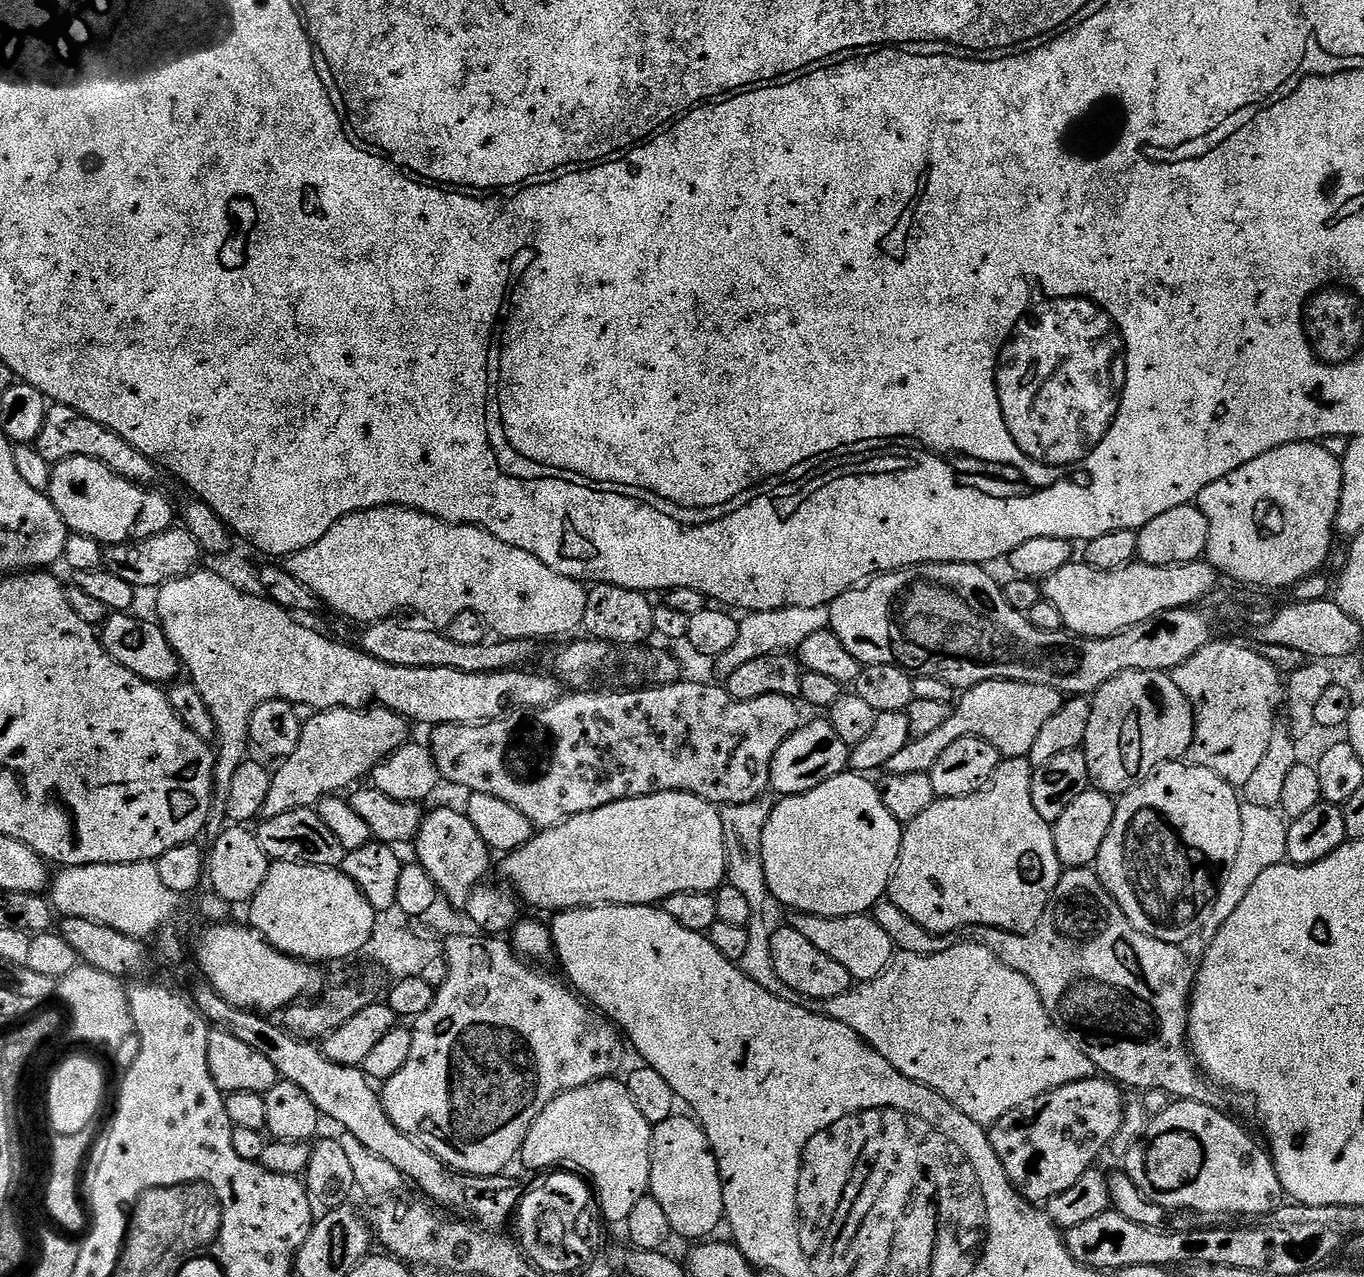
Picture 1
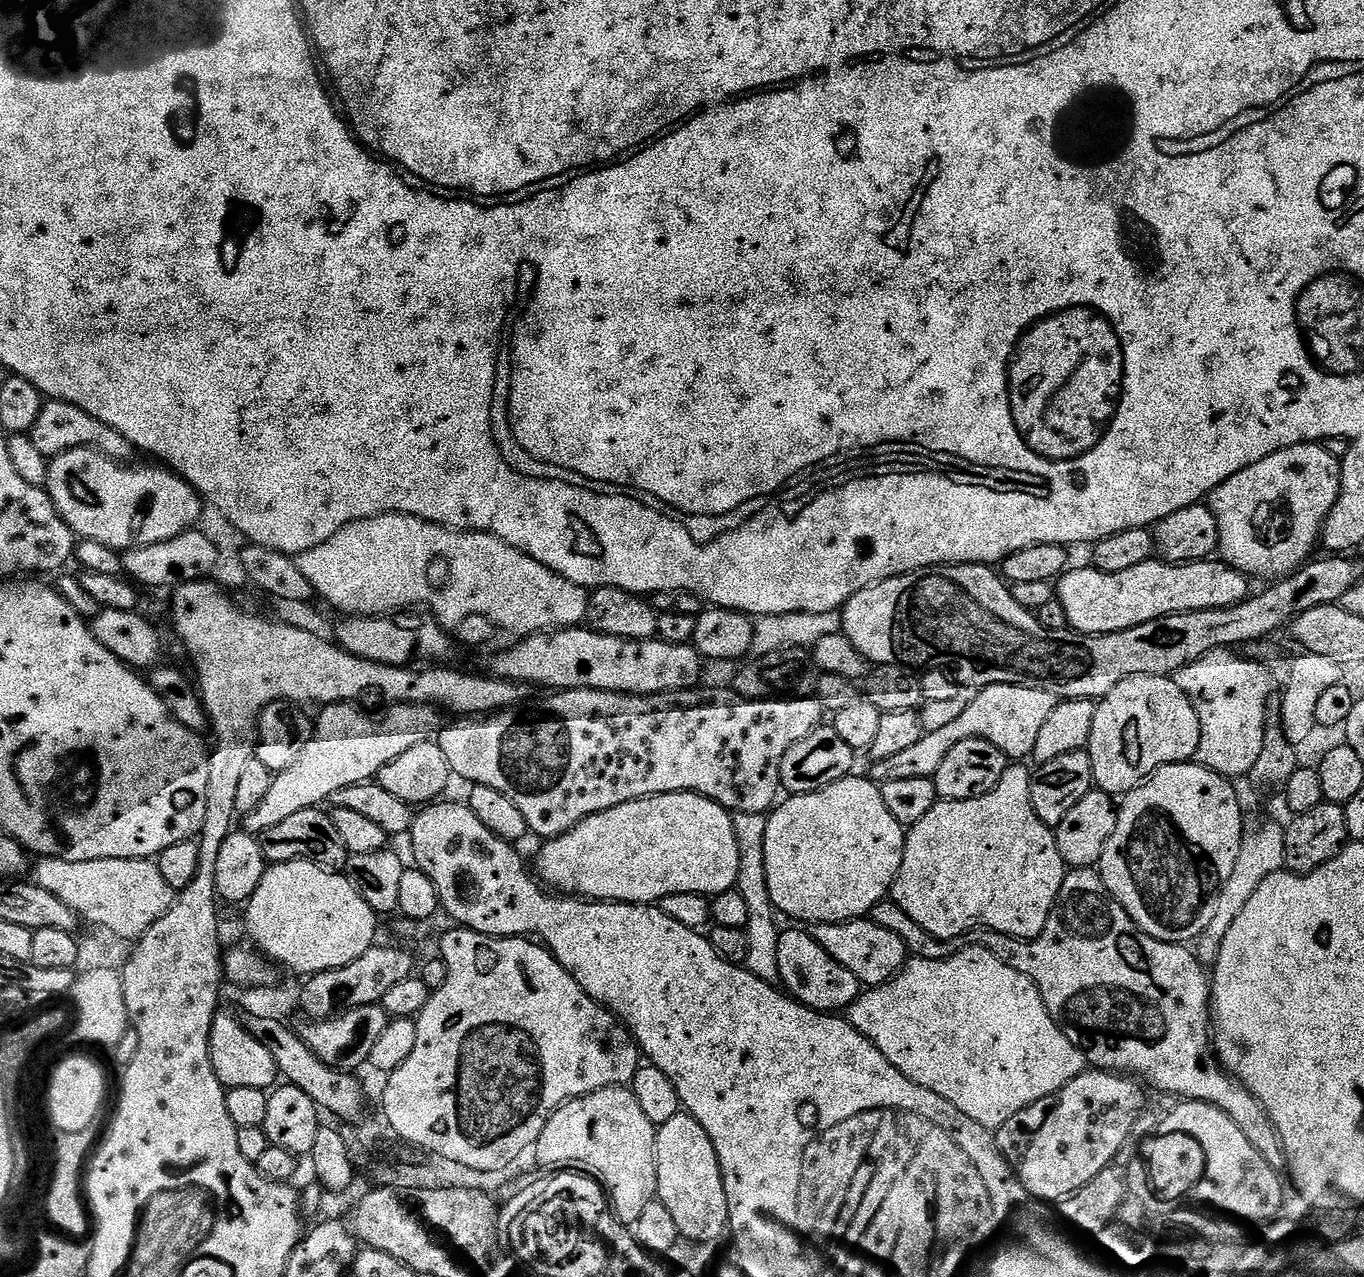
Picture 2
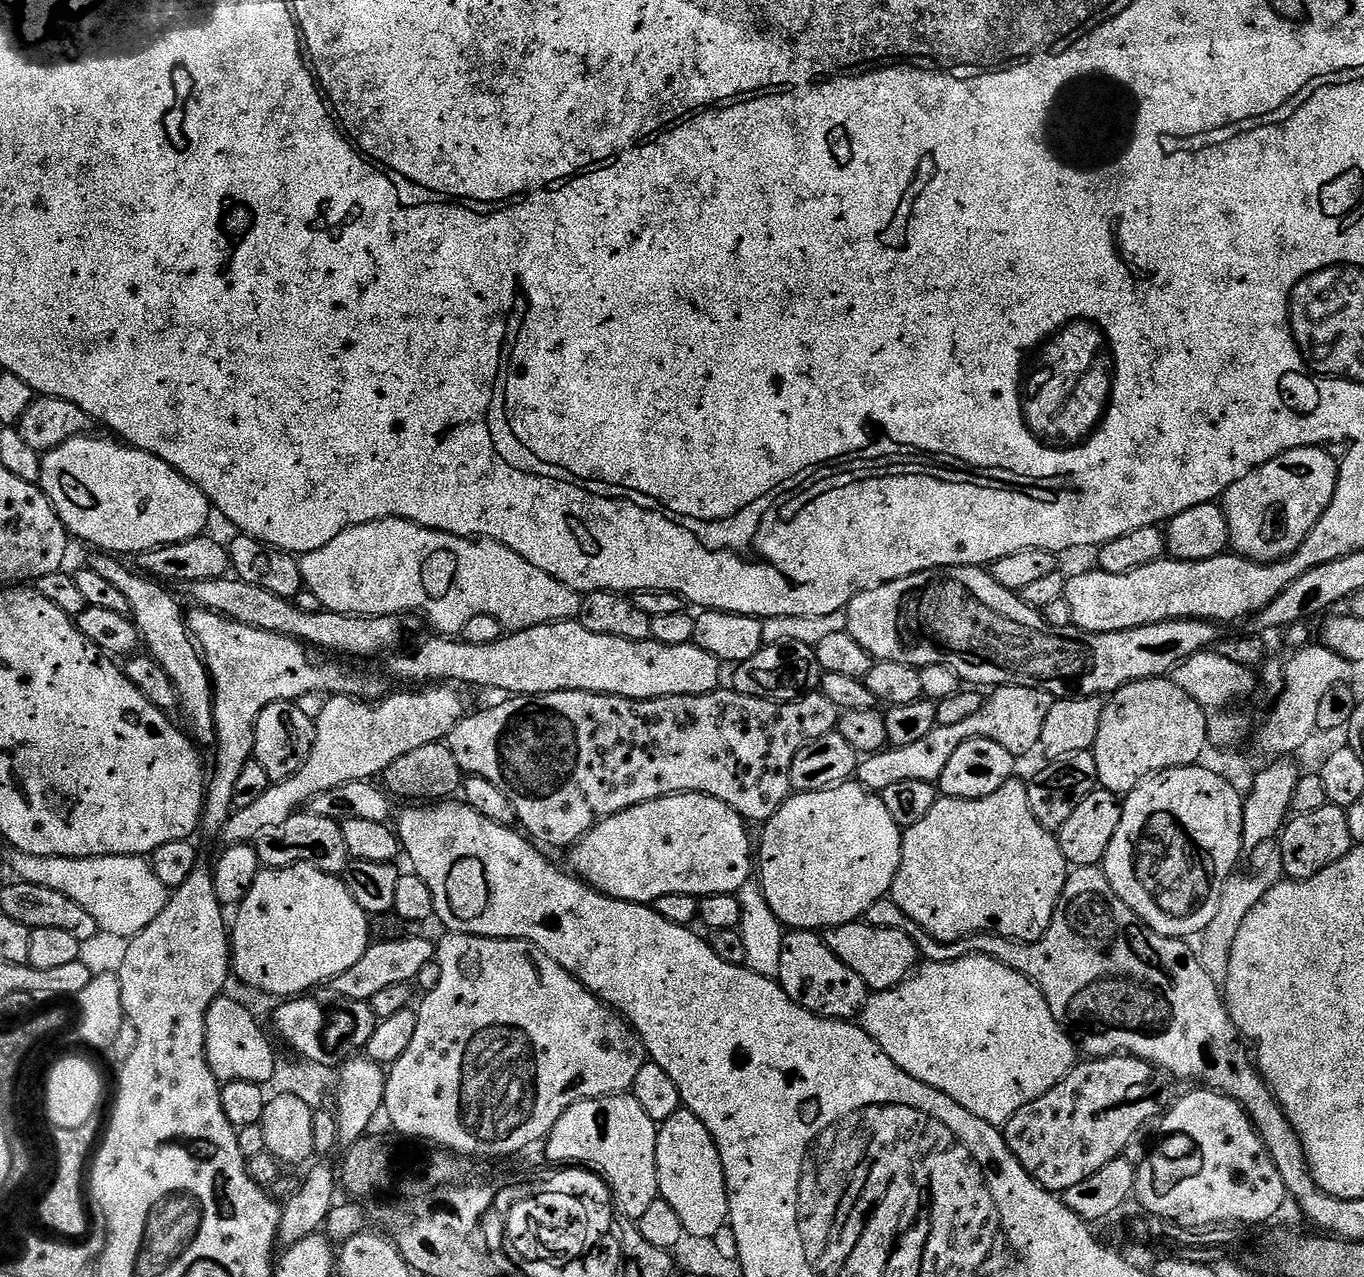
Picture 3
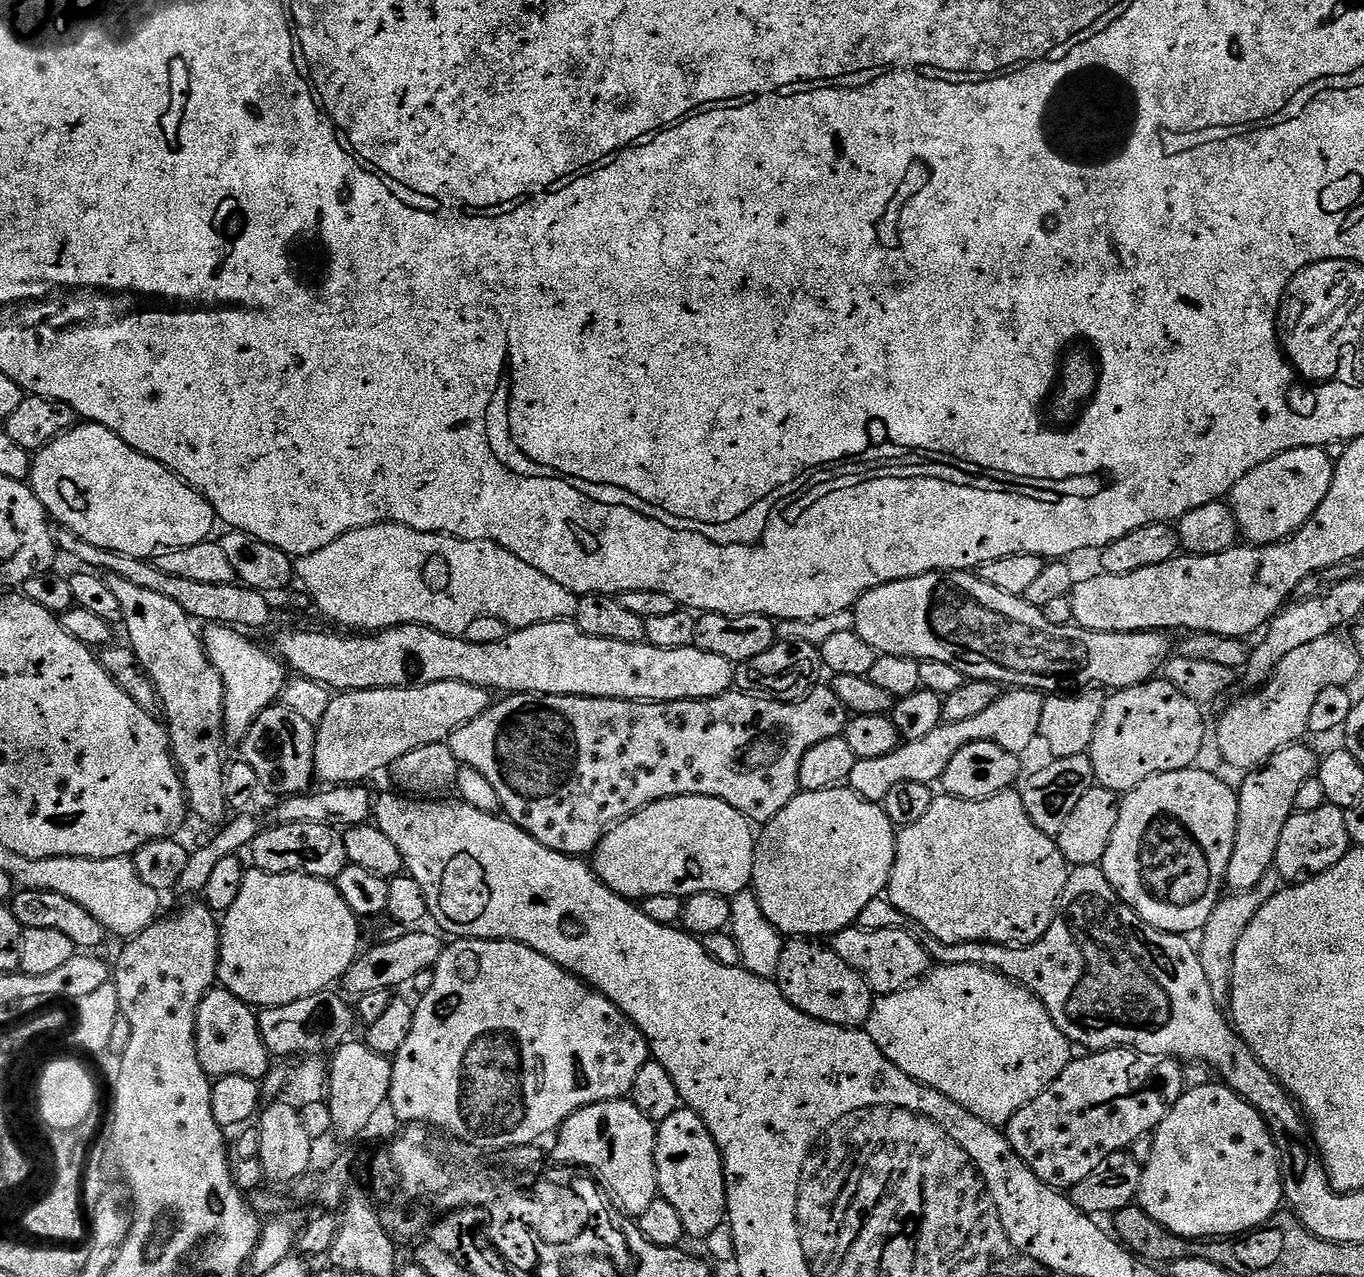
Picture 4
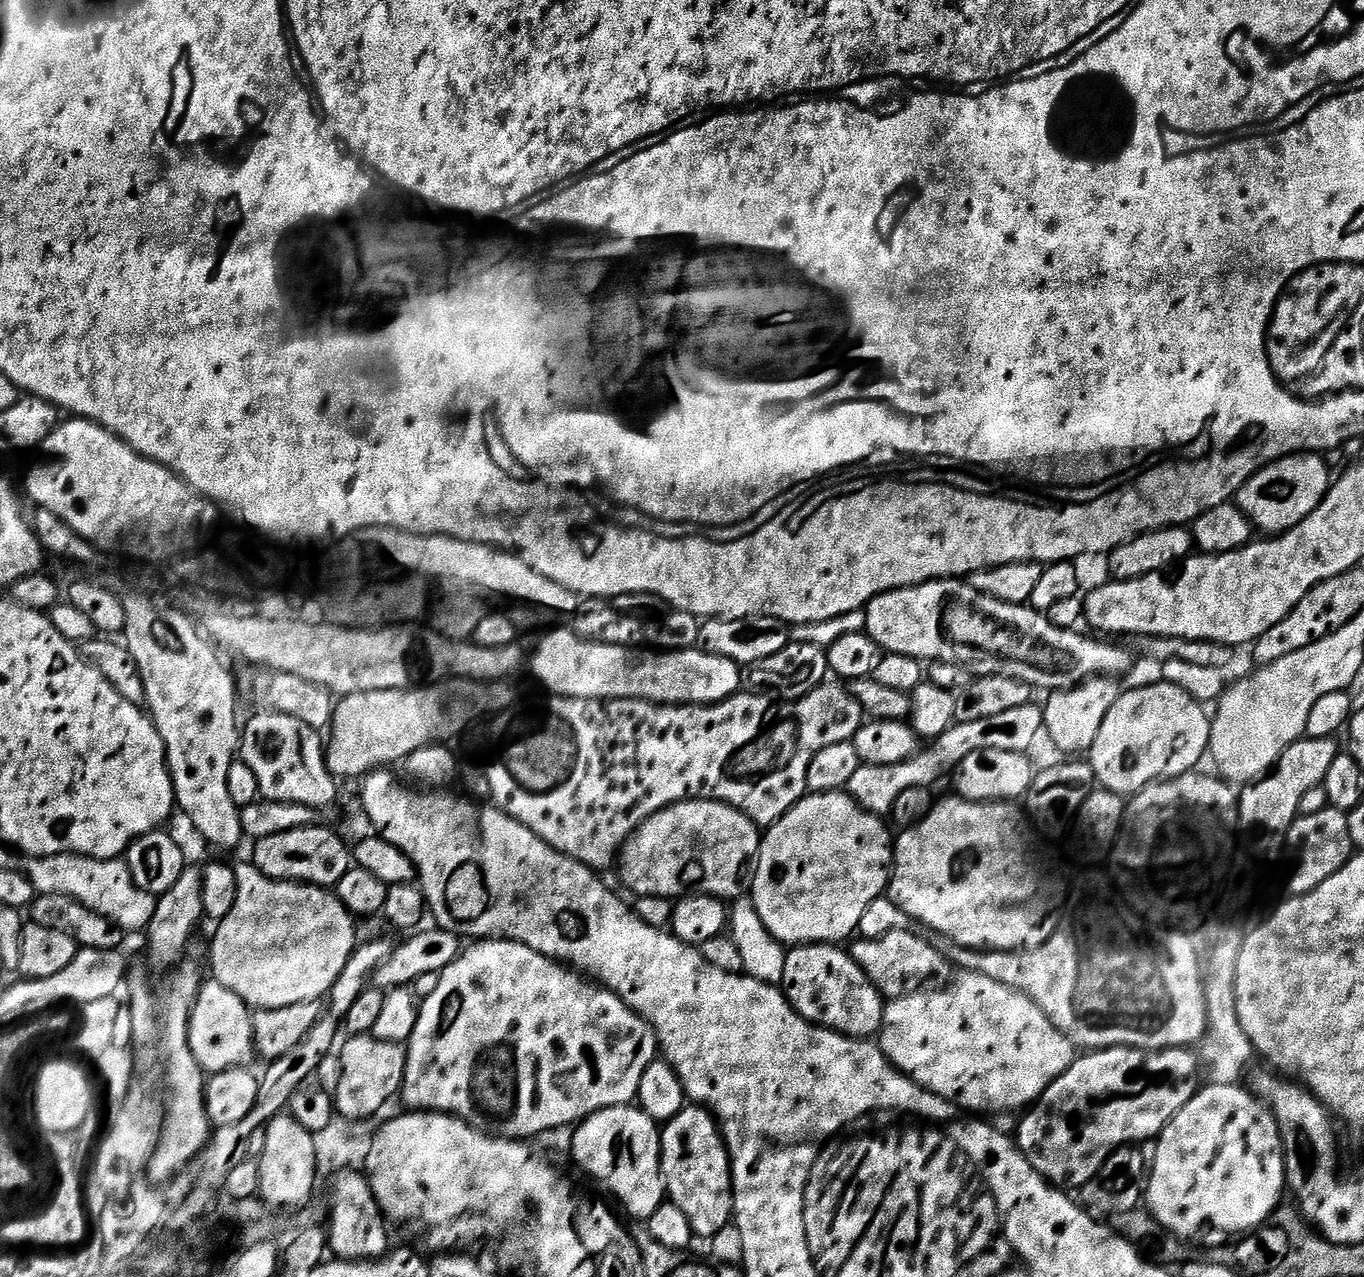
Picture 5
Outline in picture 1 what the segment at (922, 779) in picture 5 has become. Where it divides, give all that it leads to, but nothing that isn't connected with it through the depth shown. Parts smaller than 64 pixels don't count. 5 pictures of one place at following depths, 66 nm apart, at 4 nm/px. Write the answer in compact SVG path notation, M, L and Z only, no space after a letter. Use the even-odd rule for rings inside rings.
M1017 680L982 682L967 689L955 701L952 717L948 719L946 726L941 726L935 734L930 734L927 738L912 740L902 750L902 754L890 758L887 775L928 772L934 766L938 754L942 754L942 750L946 750L953 742L958 742L958 738L967 736L977 736L990 742L990 746L998 749L1001 757L1027 757L1030 746L1034 746L1042 726L1046 726L1046 722L1054 718L1054 714L1058 714L1064 702L1065 697L1062 693L1050 686L1038 686Z

